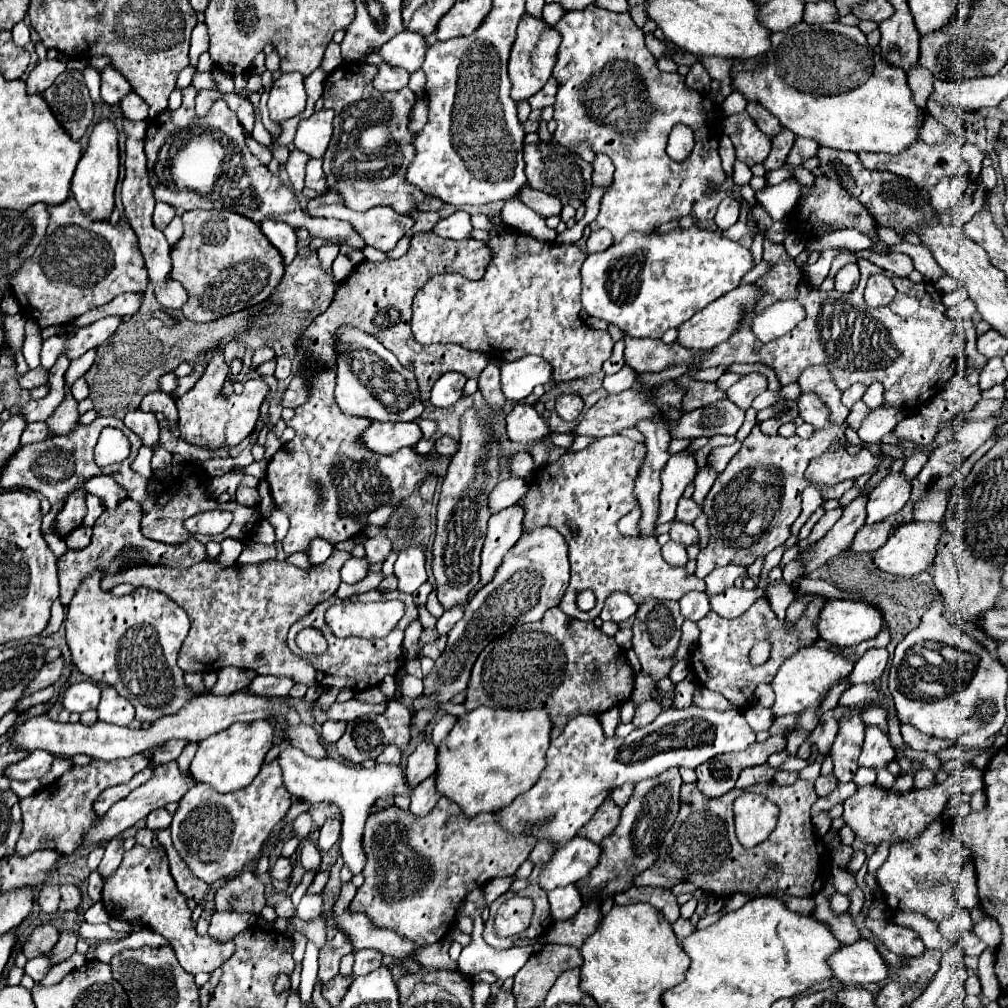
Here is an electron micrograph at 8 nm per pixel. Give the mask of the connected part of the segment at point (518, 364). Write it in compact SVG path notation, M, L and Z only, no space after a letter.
M527 355L519 361L501 363L501 391L507 401L521 401L531 395L533 387L551 379L551 367L545 359Z

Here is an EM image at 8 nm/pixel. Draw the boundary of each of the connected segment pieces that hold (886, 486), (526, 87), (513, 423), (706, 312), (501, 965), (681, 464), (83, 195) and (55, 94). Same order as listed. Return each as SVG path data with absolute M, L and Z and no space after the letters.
M903 471L887 475L869 495L867 523L877 523L897 513L909 501L909 495L911 481L903 475Z
M523 15L519 29L517 29L517 39L513 43L511 57L509 57L509 79L513 85L511 87L513 101L529 99L531 95L535 95L537 91L543 89L543 85L551 77L559 43L561 43L561 35L551 25L547 25L545 21L531 19L529 15Z
M523 403L517 405L507 415L507 435L511 441L523 443L523 445L549 439L553 445L567 449L573 443L573 435L551 431L551 427L541 419L541 415L533 407Z
M745 285L745 287L737 287L735 291L729 291L727 295L723 295L723 299L717 299L715 303L711 303L711 307L705 307L703 311L695 313L687 323L683 323L683 327L679 327L677 343L687 349L701 349L701 351L717 347L719 343L727 341L733 331L737 331L739 321L743 317L741 307L751 309L753 303L757 303L759 295L761 291L755 285Z
M465 901L459 907L459 917L471 917L474 921L471 941L467 947L463 947L459 955L459 971L467 977L477 975L479 971L495 971L495 975L499 975L499 979L505 981L507 977L513 977L535 953L531 945L513 947L507 951L495 951L493 947L489 947L482 937L484 921L479 905L473 901Z
M681 451L669 459L661 475L663 489L659 493L659 515L655 519L655 525L663 525L675 519L677 501L683 495L685 487L695 479L695 475L697 475L697 465L693 461L693 453Z
M101 119L91 135L89 135L89 145L83 153L83 157L77 163L71 191L83 211L89 211L87 215L91 219L107 219L115 207L115 183L117 183L117 173L119 173L119 131L113 121Z
M65 71L43 93L49 109L71 139L81 139L87 127L93 123L93 101L81 71Z

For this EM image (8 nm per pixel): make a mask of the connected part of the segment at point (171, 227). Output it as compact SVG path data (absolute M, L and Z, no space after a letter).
M177 215L169 225L167 225L167 229L163 231L163 235L167 237L167 241L169 241L169 245L175 245L179 239L181 239L181 235L183 235L183 225L181 225L181 215Z

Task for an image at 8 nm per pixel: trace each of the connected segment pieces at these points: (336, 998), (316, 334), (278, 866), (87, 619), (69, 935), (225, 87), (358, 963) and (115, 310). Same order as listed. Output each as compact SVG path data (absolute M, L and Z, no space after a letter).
M337 975L337 977L333 977L331 981L327 981L327 983L323 985L323 997L331 1003L331 1007L337 1007L337 1005L341 1003L341 999L343 999L343 995L347 993L351 981L353 981L353 977Z
M433 231L415 233L411 237L409 251L401 259L383 263L359 263L353 273L345 281L341 281L331 307L323 315L319 315L305 331L303 341L299 341L299 349L311 359L311 363L335 369L335 331L339 329L339 325L359 327L369 335L375 335L375 339L379 339L393 355L397 355L403 367L415 373L415 377L419 379L421 401L427 405L431 387L441 375L449 371L459 371L465 377L473 379L487 367L487 357L461 345L419 345L409 327L411 301L415 293L423 287L423 283L437 273L459 273L473 281L481 279L485 275L489 259L491 253L483 241L443 239Z
M279 857L271 869L271 877L273 879L287 879L291 875L293 867L291 867L291 861L287 857Z
M95 569L91 575L87 575L75 597L71 599L67 607L67 645L71 651L71 659L77 665L77 669L91 677L97 683L105 683L117 689L119 695L129 699L135 707L135 719L137 721L149 721L153 723L155 719L163 715L171 715L183 707L193 695L183 683L183 673L177 665L177 653L183 643L183 639L189 633L189 617L187 613L167 595L159 591L151 591L145 587L139 587L135 593L125 595L125 597L115 597L105 591L101 591L100 581L103 576L101 569Z
M63 931L61 935L59 935L59 941L57 941L57 945L53 947L53 951L49 951L47 953L47 957L49 957L49 961L53 963L53 965L57 965L57 963L63 963L65 959L69 959L73 953L75 953L75 943L77 943L77 933L73 933L73 931Z
M220 70L211 71L221 93L235 93L233 76Z
M371 949L357 951L353 975L367 975L367 973L375 971L381 965L381 959L383 959L383 955L379 955L379 951L371 951Z
M119 295L117 299L113 299L111 303L95 309L95 311L89 311L87 315L81 315L77 319L73 319L71 323L67 325L73 325L73 327L87 327L91 323L95 323L97 319L103 319L107 315L119 315L119 317L125 317L125 315L135 315L139 311L143 303L143 295Z

